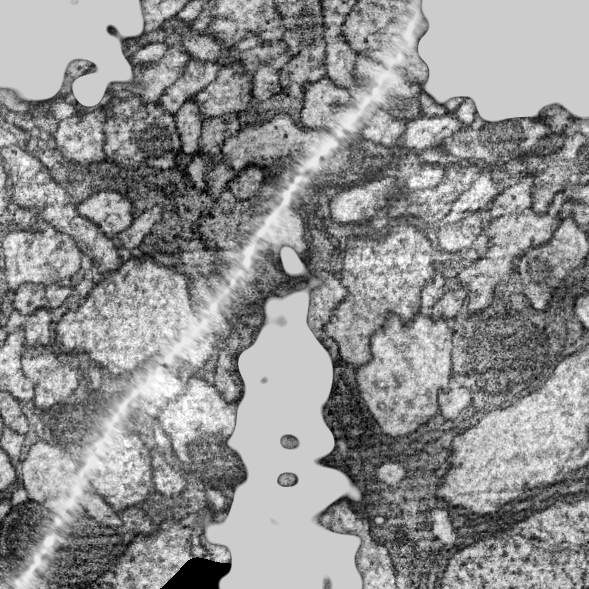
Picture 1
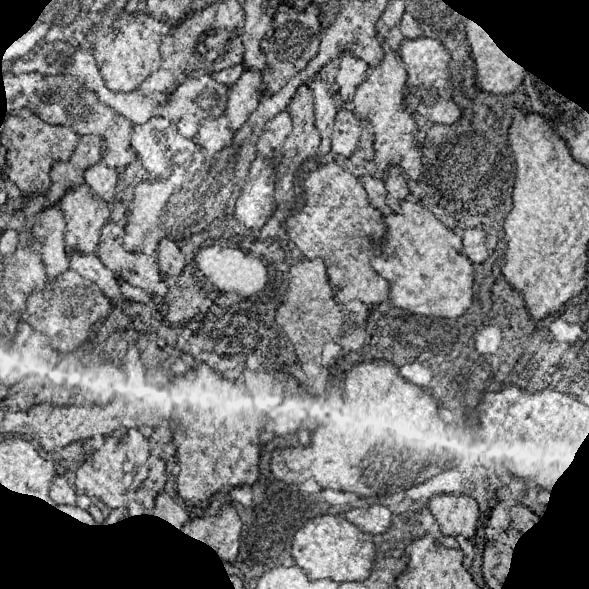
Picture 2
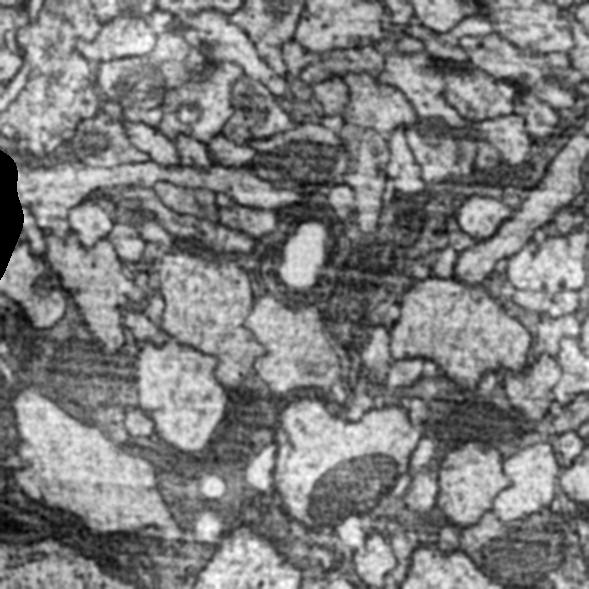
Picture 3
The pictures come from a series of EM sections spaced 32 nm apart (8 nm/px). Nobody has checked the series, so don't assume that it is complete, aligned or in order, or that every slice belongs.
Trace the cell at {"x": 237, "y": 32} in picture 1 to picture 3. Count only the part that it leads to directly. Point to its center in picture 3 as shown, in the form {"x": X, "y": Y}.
{"x": 333, "y": 19}

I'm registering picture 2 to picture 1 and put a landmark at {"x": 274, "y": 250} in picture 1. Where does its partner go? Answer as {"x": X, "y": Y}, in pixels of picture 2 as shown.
{"x": 243, "y": 289}

